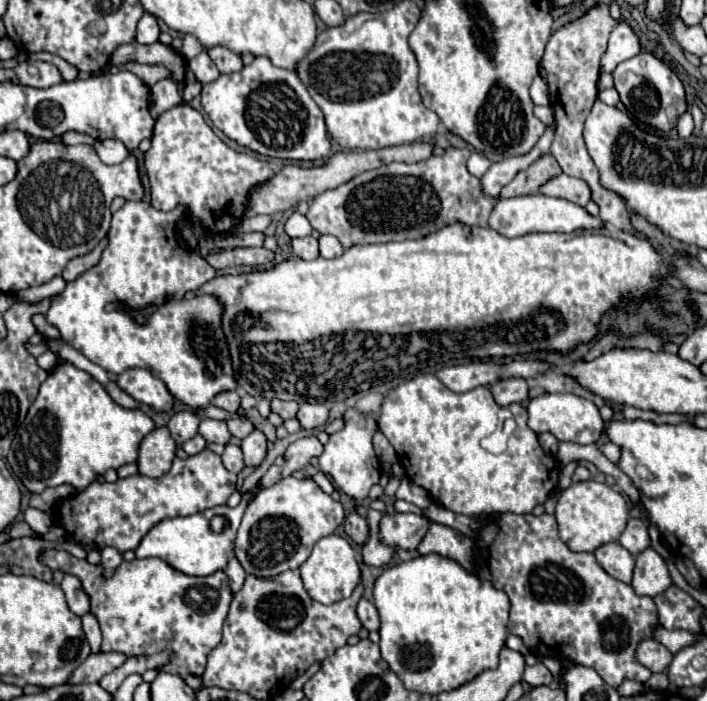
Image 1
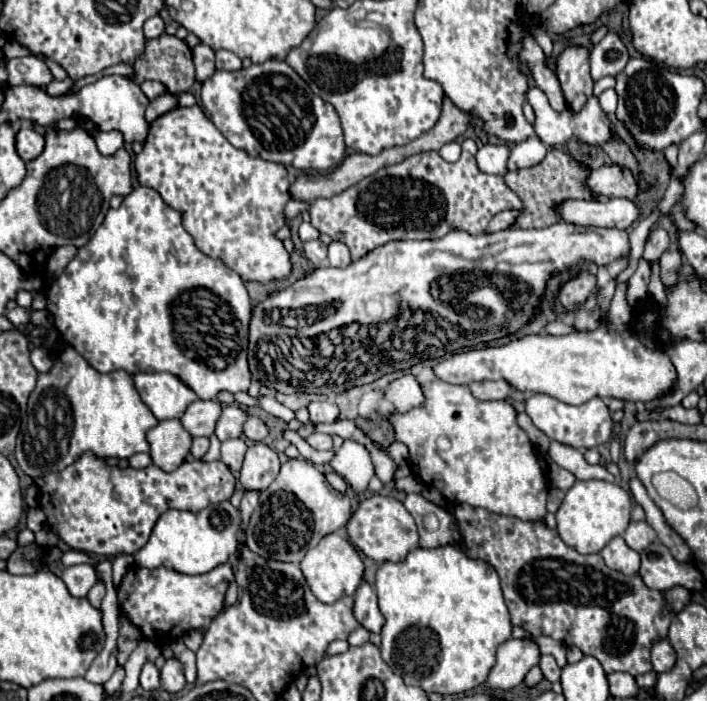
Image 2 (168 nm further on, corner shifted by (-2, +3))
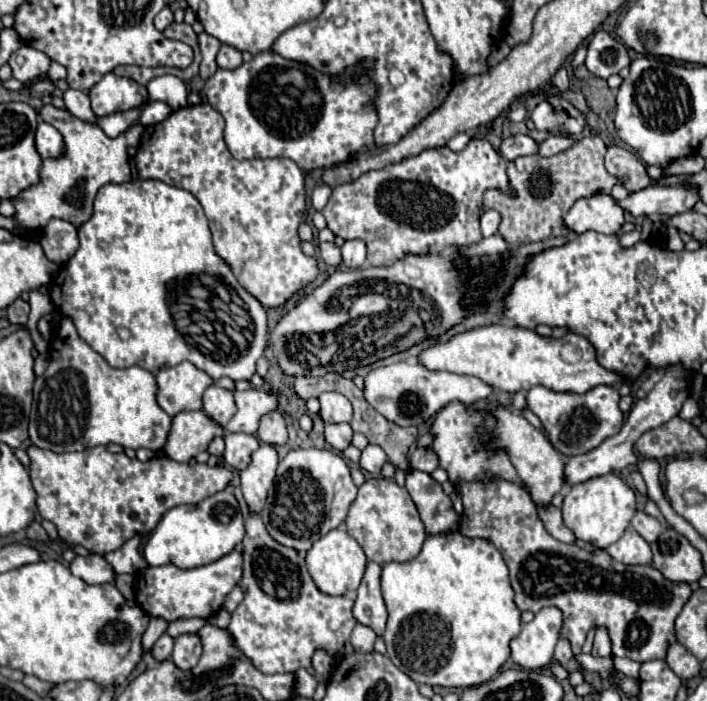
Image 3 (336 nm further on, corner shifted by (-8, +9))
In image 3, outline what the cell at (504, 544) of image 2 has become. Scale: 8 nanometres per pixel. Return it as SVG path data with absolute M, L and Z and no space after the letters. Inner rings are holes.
M489 478L485 480L473 480L473 482L457 482L457 492L463 500L463 516L459 522L459 530L469 538L489 538L501 552L509 576L511 586L515 590L515 604L519 610L531 610L539 612L545 606L557 606L563 610L565 624L561 630L561 636L571 640L573 652L581 654L581 646L587 638L587 632L591 626L607 626L611 642L613 642L613 654L625 656L635 662L647 662L655 658L665 658L667 648L677 642L675 638L675 618L679 616L683 604L691 596L689 584L671 582L657 572L651 564L643 566L625 566L617 560L613 560L605 550L587 552L579 546L563 544L555 540L545 526L541 524L541 518L537 516L537 508L529 498L529 492L523 486L517 486L509 480Z

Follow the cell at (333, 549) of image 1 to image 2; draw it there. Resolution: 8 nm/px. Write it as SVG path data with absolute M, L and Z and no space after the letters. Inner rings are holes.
M333 532L327 534L315 548L311 548L305 558L301 560L301 570L307 580L307 586L311 592L325 604L333 604L343 596L355 594L363 580L363 560L353 544L349 544L347 538Z

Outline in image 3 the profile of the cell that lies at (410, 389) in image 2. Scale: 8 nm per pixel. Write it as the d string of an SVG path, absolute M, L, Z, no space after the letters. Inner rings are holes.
M399 362L391 366L381 366L371 370L365 376L365 388L363 396L365 400L383 414L389 422L407 428L407 426L423 426L427 424L445 404L449 402L463 402L463 404L475 404L481 400L487 400L491 396L493 388L485 384L483 380L475 376L459 376L451 372L429 372L419 362Z

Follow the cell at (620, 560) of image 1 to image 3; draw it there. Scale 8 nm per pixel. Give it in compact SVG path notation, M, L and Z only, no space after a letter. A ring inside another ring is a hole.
M627 528L623 532L623 536L607 546L607 552L613 560L621 562L621 564L651 564L651 548L649 544L631 528Z

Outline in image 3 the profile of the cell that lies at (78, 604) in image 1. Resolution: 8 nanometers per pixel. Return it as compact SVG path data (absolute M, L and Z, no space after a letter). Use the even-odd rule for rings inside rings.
M103 554L75 556L69 568L75 576L83 578L87 584L103 584L115 580L115 572Z

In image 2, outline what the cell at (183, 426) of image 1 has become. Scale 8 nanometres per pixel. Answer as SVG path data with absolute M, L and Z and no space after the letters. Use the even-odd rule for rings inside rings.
M195 400L187 406L181 416L183 428L191 436L211 436L215 430L215 422L221 414L221 406L215 400Z

